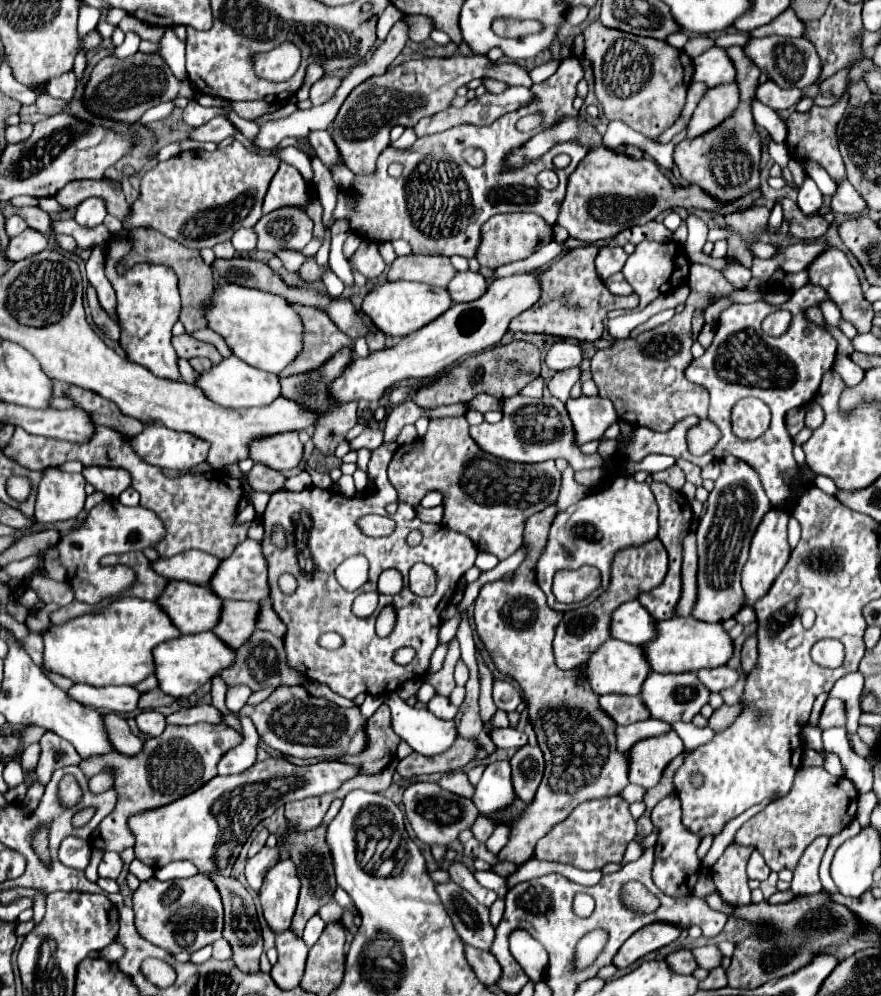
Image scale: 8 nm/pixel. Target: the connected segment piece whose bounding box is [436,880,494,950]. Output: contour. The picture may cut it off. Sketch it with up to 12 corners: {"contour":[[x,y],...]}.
{"contour":[[452,880],[436,892],[462,942],[490,950],[488,908]]}

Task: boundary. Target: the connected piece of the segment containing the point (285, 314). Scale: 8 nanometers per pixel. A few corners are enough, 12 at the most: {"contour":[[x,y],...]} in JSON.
{"contour":[[238,284],[204,316],[232,354],[278,374],[302,350],[282,296]]}

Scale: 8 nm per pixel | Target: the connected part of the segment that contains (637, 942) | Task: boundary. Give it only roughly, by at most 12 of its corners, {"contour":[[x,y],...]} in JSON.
{"contour":[[650,924],[630,936],[612,964],[626,968],[674,942],[672,924]]}

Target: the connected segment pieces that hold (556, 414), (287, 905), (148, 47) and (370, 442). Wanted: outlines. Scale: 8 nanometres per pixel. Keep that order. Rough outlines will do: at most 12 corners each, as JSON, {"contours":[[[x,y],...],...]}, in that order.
{"contours":[[[512,396],[498,424],[470,426],[476,444],[504,460],[566,458],[602,466],[582,454],[566,406]],[[292,860],[266,874],[258,892],[274,934],[290,928],[300,892]],[[164,32],[160,42],[142,42],[144,54],[158,52],[176,78],[186,80],[184,42]],[[366,428],[350,444],[374,450],[384,442],[384,430]]]}

